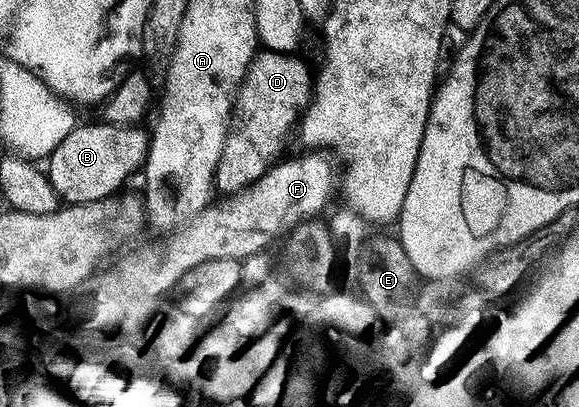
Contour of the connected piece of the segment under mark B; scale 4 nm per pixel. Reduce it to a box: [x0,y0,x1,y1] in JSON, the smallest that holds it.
[45,123,149,205]

